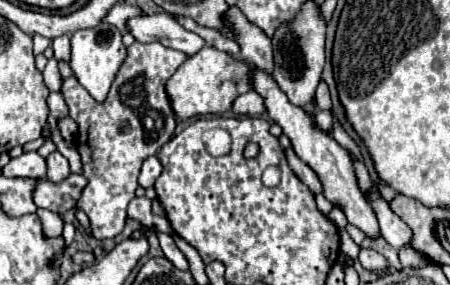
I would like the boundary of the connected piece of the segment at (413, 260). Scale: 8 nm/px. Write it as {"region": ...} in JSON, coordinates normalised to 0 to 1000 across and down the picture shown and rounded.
{"region":[[[898,863],[884,881],[887,912],[896,937],[938,940],[953,926],[953,912],[944,898],[918,874],[913,863]]]}

